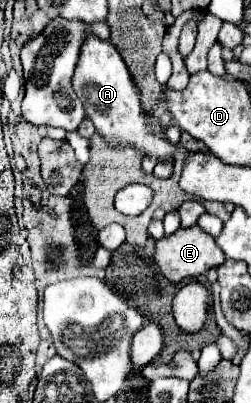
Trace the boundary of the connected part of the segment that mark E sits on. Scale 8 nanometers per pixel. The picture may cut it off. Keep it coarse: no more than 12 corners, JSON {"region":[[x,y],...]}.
{"region":[[198,225],[156,241],[154,261],[172,283],[224,263]]}

